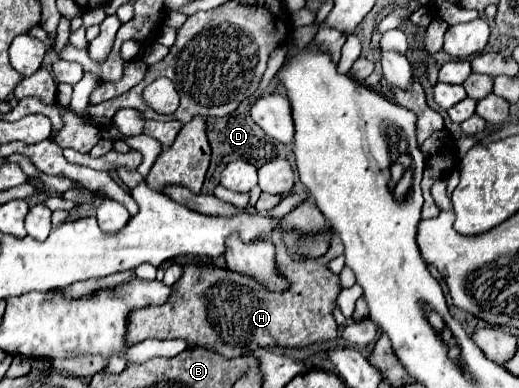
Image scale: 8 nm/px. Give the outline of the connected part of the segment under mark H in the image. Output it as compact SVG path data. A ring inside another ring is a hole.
M311 199L299 203L291 213L281 217L281 229L283 231L273 229L271 241L275 243L277 271L289 283L285 291L271 293L267 287L261 287L247 275L225 271L217 265L187 263L183 275L173 285L173 293L169 295L167 303L143 307L131 313L127 341L139 343L151 337L183 339L187 341L189 349L205 347L229 359L265 347L307 347L315 341L333 341L337 337L333 309L337 307L337 295L341 287L327 263L343 253L343 243L335 231L329 231L323 213ZM287 231L295 231L299 235L327 233L329 249L317 259L293 257L283 241L283 233Z

